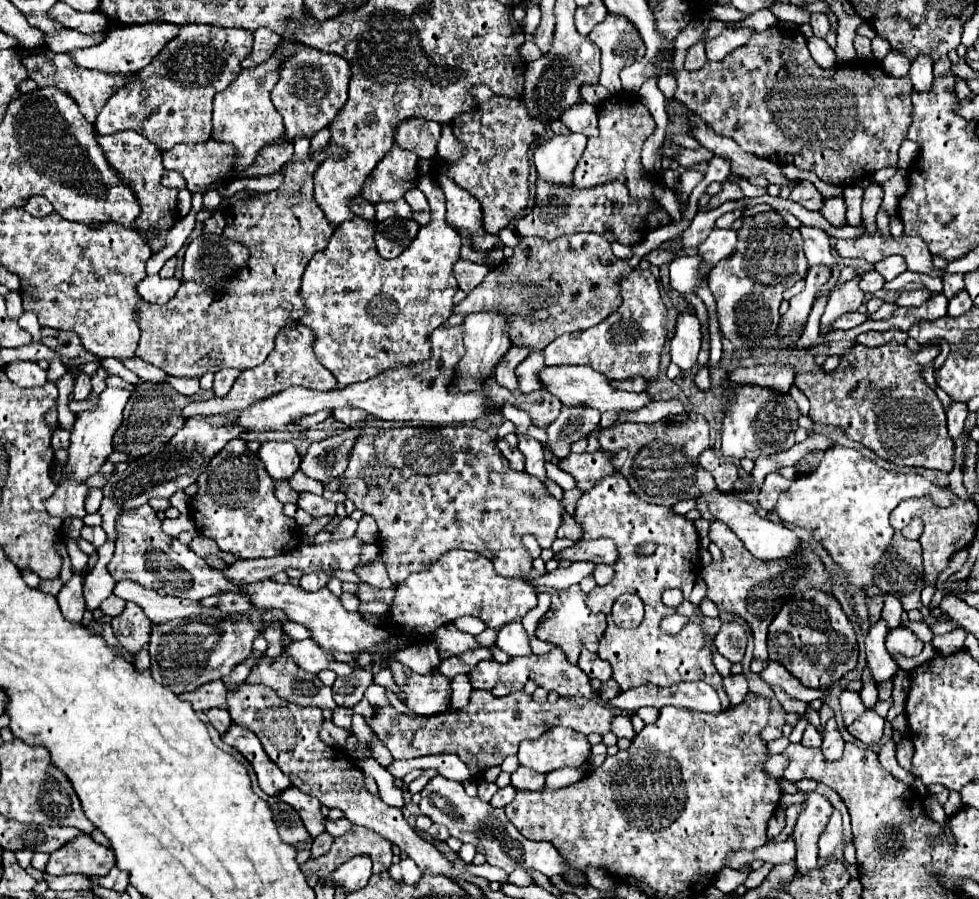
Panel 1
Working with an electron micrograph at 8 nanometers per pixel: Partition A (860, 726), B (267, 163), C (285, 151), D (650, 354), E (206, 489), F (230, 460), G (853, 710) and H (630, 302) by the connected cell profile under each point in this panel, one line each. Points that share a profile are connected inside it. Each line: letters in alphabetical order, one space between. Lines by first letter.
A
B C
D H
E F
G

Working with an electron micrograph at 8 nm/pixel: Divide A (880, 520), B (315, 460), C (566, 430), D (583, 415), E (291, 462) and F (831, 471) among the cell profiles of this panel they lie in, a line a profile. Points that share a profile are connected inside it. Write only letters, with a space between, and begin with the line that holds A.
A F
B
C D
E

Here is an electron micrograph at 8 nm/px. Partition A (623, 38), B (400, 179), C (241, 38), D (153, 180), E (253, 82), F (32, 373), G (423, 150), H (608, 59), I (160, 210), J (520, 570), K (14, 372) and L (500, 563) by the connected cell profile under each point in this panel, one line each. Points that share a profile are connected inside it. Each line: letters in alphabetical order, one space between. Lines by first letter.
A H
B
C
D I
E
F K
G
J L

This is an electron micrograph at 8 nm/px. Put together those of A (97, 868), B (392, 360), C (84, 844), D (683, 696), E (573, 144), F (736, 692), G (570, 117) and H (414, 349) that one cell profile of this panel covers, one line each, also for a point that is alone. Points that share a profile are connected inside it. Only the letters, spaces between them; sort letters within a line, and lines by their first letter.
A C
B H
D
E
F
G

